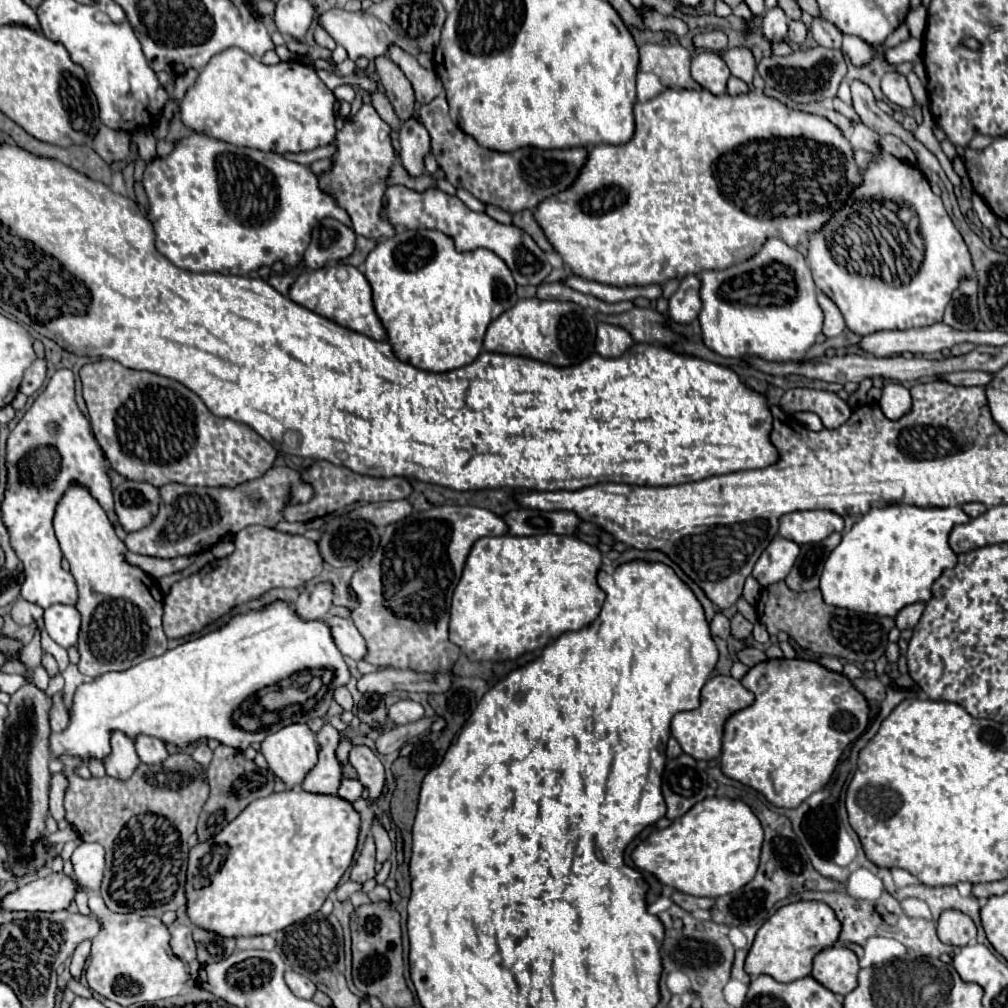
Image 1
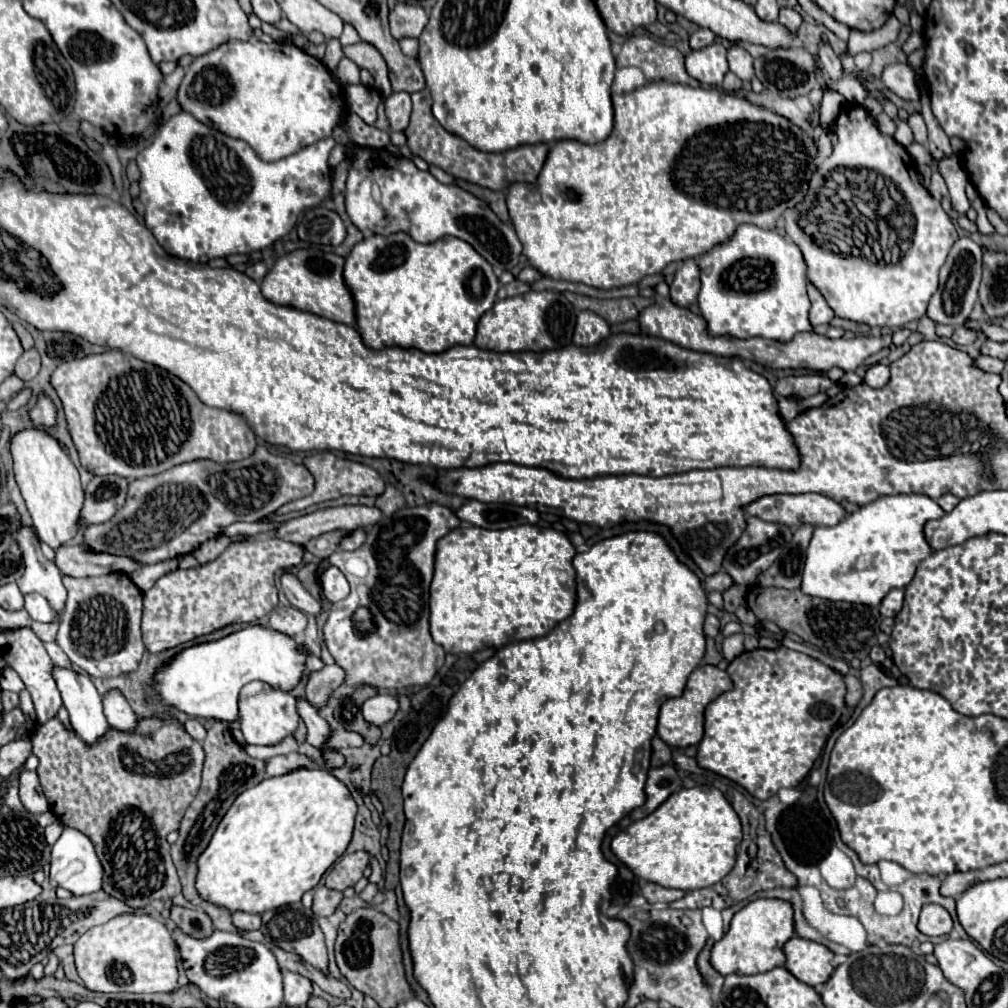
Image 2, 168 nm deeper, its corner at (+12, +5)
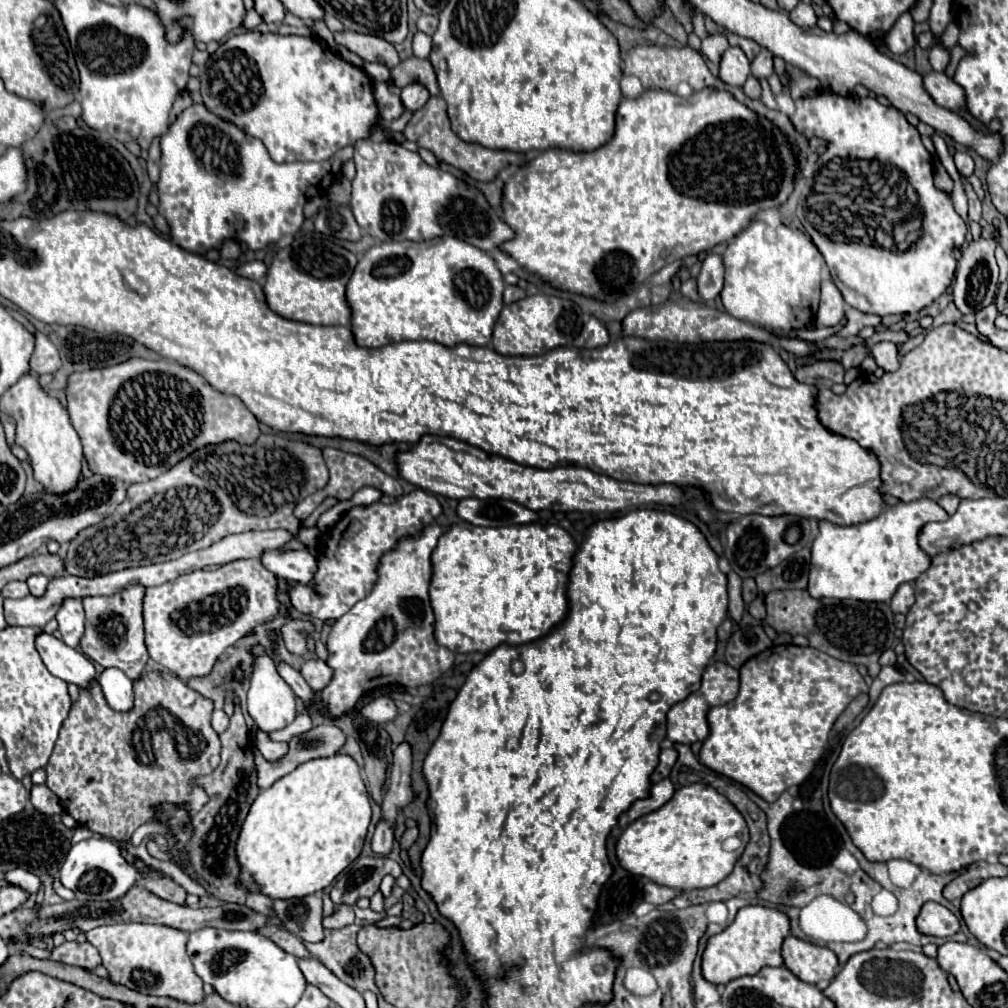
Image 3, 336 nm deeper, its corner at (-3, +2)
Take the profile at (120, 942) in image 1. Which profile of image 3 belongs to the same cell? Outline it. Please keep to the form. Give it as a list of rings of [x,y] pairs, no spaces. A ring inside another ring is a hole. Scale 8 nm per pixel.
[[[118,923],[92,929],[86,937],[98,949],[112,983],[144,995],[166,995],[184,1003],[200,1003],[204,999],[202,979],[194,973],[186,953],[188,935],[184,931],[148,923]]]

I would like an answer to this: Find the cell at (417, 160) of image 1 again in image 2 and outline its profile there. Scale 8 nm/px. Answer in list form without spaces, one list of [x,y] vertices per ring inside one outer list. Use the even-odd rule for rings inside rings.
[[[393,92],[385,98],[385,112],[391,124],[391,132],[405,130],[411,116],[411,96],[407,92]]]

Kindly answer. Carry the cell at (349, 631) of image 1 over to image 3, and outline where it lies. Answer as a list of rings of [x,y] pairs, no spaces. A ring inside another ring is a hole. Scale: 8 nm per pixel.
[[[268,551],[262,555],[262,563],[276,577],[290,579],[294,583],[310,583],[312,575],[316,575],[316,559],[304,551]]]

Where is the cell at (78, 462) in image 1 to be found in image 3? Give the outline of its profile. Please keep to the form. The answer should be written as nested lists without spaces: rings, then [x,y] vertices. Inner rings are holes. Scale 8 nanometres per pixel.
[[[64,599],[58,613],[56,613],[56,621],[60,625],[60,635],[62,641],[70,647],[78,647],[78,641],[84,633],[84,609],[82,609],[82,601],[80,599]]]

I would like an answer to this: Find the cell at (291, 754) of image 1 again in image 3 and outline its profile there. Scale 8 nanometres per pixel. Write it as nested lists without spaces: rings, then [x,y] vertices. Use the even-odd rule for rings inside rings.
[[[256,647],[256,663],[254,663],[254,673],[250,677],[250,689],[248,689],[248,713],[254,719],[256,727],[260,731],[264,731],[264,733],[272,733],[272,731],[284,729],[298,715],[294,691],[278,675],[272,659],[262,651],[262,647]]]

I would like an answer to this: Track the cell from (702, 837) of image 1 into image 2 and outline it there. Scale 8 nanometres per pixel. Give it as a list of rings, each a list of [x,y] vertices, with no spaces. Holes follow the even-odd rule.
[[[695,786],[673,792],[655,812],[619,832],[611,850],[637,878],[665,888],[697,890],[729,874],[739,842],[741,822],[725,796],[713,786]]]

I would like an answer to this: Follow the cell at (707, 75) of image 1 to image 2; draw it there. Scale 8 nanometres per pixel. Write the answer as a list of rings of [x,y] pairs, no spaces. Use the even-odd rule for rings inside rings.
[[[711,44],[707,48],[693,50],[685,58],[685,68],[689,76],[699,80],[701,84],[719,86],[723,82],[725,72],[729,70],[727,48],[723,44]]]

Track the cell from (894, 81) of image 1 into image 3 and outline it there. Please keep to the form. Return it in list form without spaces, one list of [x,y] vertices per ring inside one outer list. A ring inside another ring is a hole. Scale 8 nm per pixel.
[[[930,71],[922,75],[924,79],[924,89],[926,93],[934,99],[936,105],[946,107],[946,109],[962,109],[964,107],[964,91],[960,85],[956,85],[952,79],[946,77],[946,73]]]

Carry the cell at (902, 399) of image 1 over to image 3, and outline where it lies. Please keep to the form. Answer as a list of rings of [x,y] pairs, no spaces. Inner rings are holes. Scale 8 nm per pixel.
[[[878,343],[872,347],[872,357],[876,361],[878,367],[882,367],[886,373],[896,371],[896,367],[900,367],[898,361],[898,347],[894,343]]]

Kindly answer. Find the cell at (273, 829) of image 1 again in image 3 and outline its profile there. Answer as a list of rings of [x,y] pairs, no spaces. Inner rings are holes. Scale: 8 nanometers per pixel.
[[[348,755],[312,759],[292,773],[278,779],[272,787],[260,791],[236,841],[236,859],[240,863],[240,887],[260,891],[270,899],[298,899],[326,889],[362,851],[366,831],[372,819],[368,791],[360,779],[356,761]]]

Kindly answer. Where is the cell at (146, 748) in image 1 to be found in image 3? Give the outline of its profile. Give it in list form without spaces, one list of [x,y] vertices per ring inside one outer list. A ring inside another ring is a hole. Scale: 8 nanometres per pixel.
[[[104,669],[98,677],[102,693],[108,705],[118,713],[128,713],[134,707],[134,689],[132,681],[120,669]]]

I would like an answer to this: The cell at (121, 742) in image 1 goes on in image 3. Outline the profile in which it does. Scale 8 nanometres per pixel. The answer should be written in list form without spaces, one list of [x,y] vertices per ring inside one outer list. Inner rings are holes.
[[[38,635],[36,649],[48,671],[62,681],[74,683],[78,689],[90,689],[98,681],[98,673],[92,661],[78,649],[72,649],[64,641],[56,639],[54,635]]]

